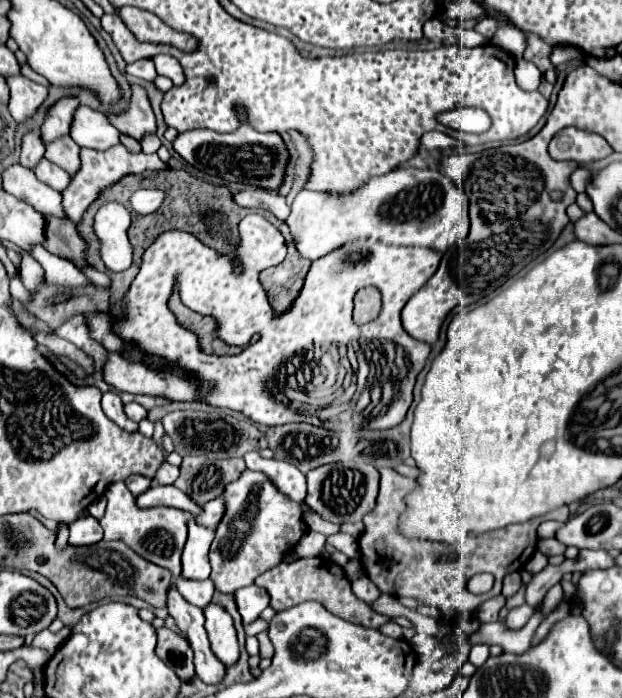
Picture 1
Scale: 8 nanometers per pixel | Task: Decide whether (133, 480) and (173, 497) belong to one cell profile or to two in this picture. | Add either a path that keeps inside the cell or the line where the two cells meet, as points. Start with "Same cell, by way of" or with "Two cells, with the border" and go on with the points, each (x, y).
Two cells, with the border (137, 498), (140, 495), (142, 495), (144, 491), (147, 491), (151, 487)

